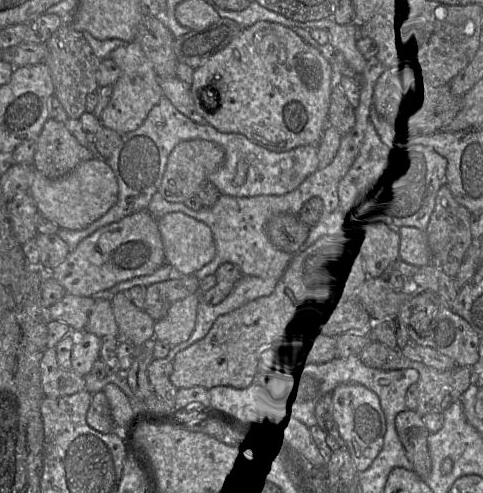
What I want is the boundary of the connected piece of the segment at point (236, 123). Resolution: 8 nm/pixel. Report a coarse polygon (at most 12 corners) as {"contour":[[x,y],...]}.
{"contour":[[258,21],[194,69],[197,111],[274,152],[318,145],[333,68]]}

